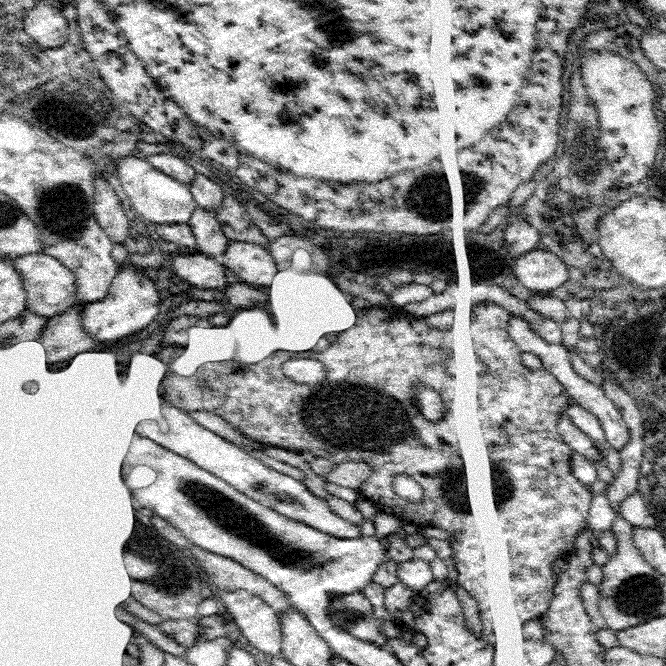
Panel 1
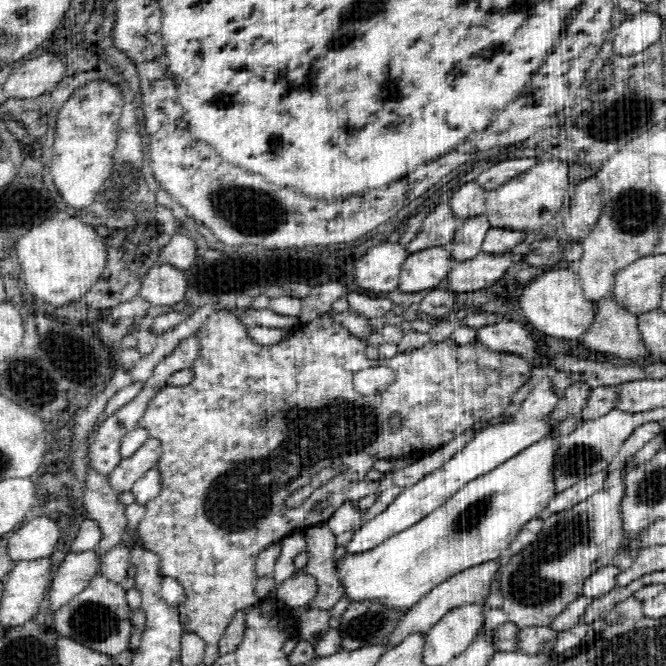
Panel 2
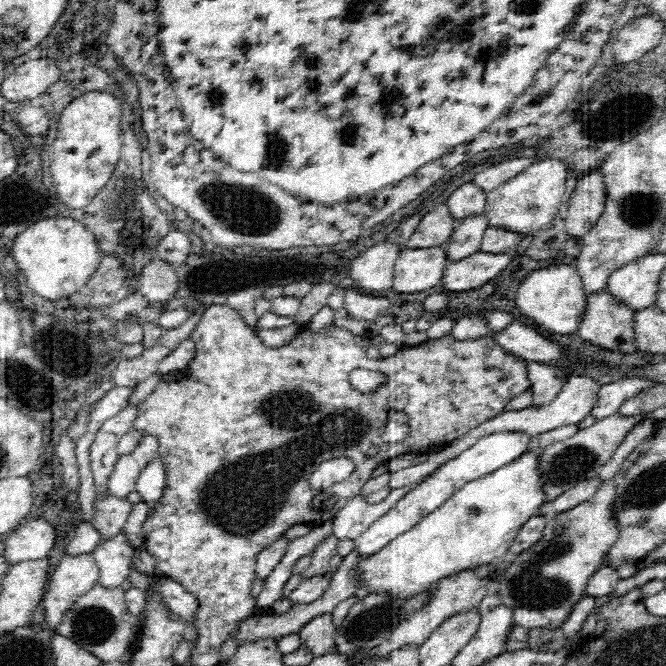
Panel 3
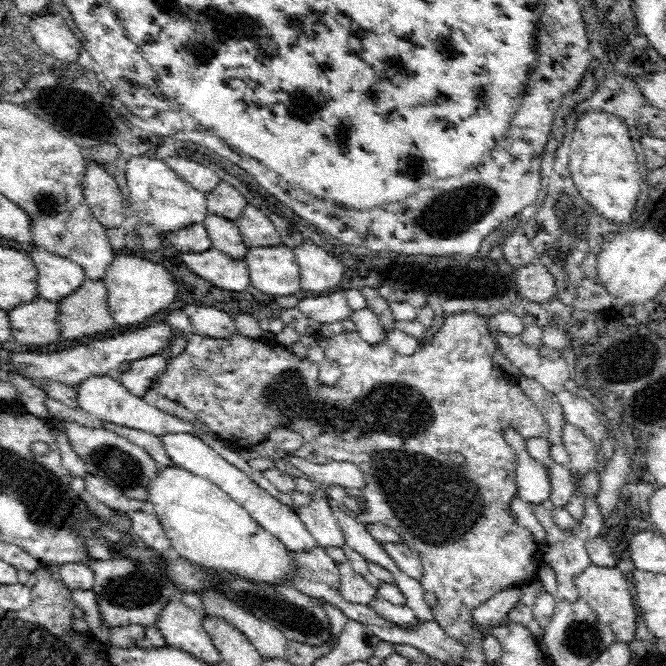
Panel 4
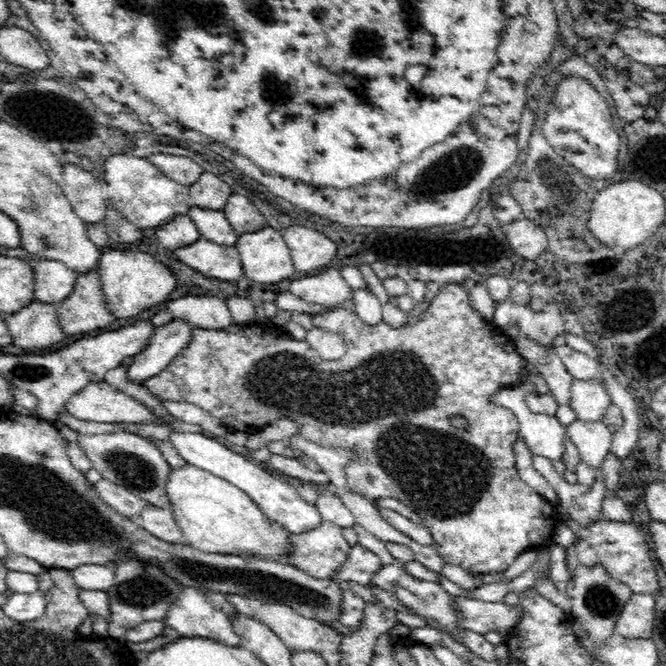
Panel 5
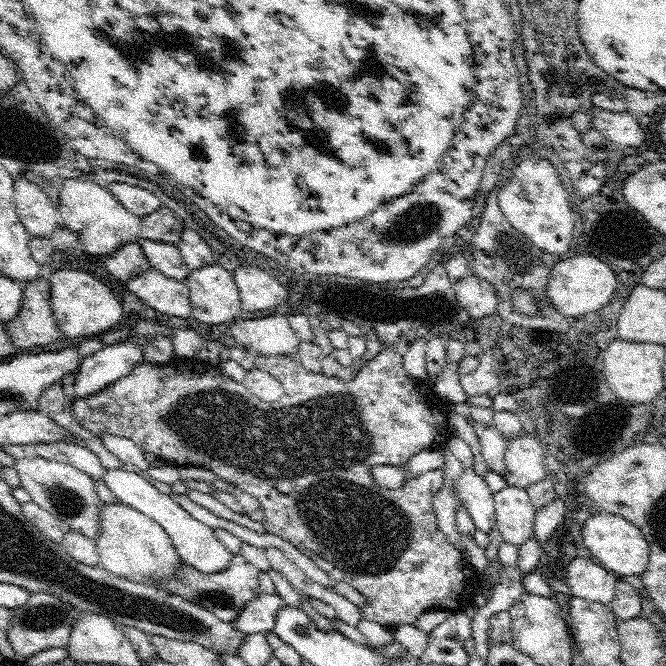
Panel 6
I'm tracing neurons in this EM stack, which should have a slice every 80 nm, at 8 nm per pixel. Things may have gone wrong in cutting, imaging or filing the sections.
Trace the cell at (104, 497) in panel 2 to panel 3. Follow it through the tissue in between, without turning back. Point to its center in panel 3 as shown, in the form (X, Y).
(110, 515)

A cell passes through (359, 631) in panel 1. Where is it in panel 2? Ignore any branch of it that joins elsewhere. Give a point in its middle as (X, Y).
(367, 623)

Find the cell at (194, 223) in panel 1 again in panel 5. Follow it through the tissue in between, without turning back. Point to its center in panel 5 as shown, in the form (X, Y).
(213, 225)

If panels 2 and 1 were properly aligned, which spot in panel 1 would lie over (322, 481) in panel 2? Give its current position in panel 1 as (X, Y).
(375, 469)

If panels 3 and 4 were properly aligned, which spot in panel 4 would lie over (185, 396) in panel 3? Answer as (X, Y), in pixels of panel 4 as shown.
(499, 403)

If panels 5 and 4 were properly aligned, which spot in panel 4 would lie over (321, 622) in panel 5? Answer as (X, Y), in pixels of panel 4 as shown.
(299, 640)

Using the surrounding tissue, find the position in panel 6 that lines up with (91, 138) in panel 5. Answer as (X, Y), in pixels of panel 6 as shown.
(48, 159)

